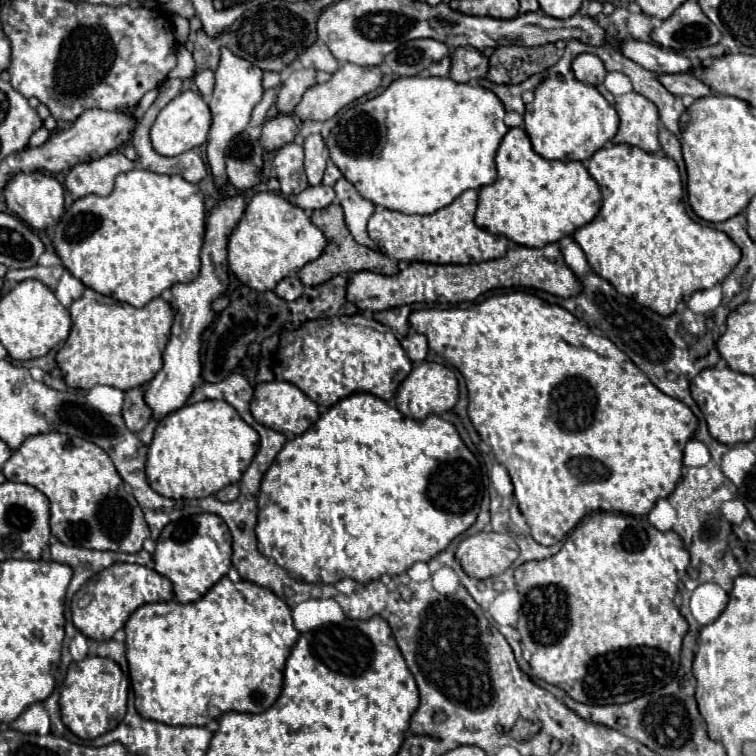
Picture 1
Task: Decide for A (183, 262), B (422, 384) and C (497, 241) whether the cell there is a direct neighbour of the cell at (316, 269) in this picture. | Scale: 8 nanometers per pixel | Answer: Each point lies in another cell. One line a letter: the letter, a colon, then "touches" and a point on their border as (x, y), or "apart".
A: apart
B: apart
C: touches (387, 255)

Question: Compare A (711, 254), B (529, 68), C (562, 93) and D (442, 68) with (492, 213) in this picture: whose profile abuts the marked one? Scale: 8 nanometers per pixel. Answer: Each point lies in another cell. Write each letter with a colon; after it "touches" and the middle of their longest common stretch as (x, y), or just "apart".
A: touches (601, 200)
B: apart
C: touches (542, 155)
D: apart

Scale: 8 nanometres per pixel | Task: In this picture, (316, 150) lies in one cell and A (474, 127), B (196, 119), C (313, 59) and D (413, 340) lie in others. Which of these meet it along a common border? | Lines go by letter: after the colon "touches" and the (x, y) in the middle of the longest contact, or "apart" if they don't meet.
A: touches (327, 148)
B: apart
C: apart
D: apart

